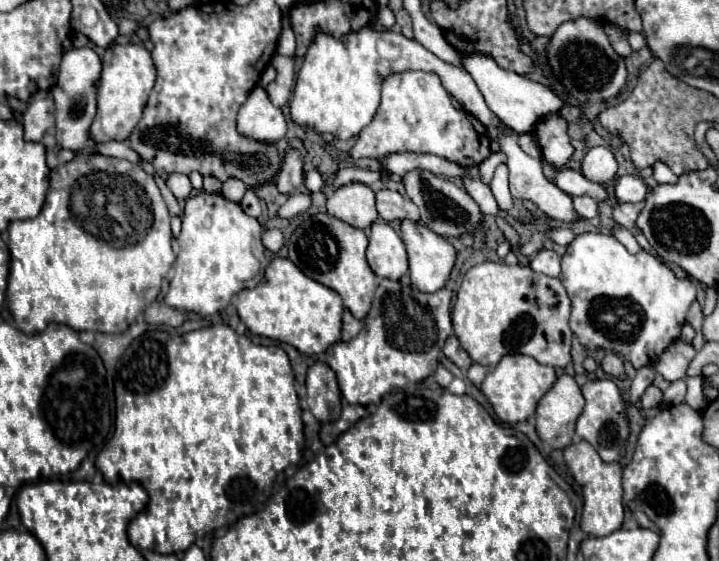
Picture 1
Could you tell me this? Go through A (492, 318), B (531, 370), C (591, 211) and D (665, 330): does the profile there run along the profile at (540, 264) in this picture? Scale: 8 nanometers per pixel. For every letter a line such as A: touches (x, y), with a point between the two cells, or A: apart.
A: touches (540, 272)
B: apart
C: apart
D: touches (560, 267)

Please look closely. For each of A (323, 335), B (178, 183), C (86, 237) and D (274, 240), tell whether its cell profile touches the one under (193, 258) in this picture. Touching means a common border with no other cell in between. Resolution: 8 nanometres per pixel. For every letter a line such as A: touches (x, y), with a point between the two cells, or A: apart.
A: touches (248, 288)
B: touches (188, 198)
C: touches (175, 256)
D: touches (261, 241)

